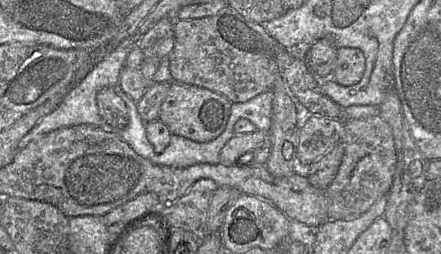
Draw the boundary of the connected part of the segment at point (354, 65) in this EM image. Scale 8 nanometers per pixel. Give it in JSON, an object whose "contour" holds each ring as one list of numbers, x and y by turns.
{"contour":[[357,48,337,49,336,67,330,77,342,86,357,84,363,77,366,67,364,53]]}

